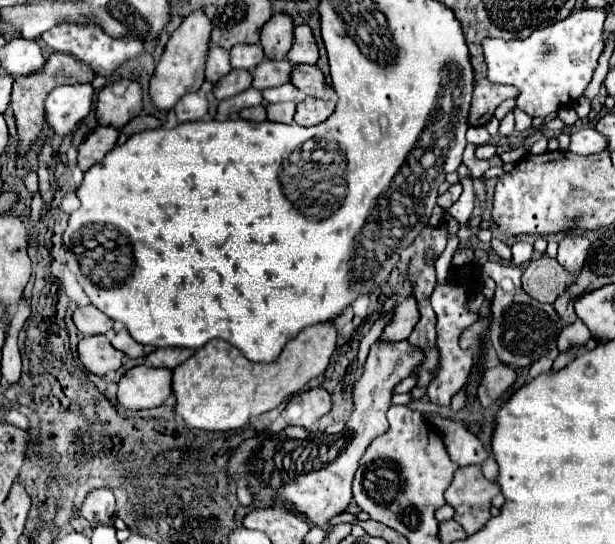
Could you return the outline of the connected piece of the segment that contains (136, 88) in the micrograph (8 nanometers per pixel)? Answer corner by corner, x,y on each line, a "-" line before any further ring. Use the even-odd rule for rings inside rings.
116,80
106,84
96,102
96,118
100,124
114,128
126,126
142,112
142,86
136,80

